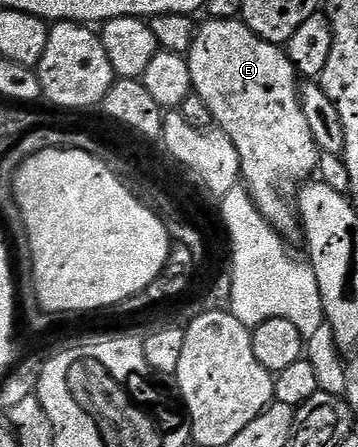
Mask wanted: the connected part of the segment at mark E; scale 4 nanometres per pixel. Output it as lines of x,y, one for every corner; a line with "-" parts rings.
240,18
206,19
204,23
198,27
197,37
193,39
191,50
187,53
193,91
210,110
212,123
235,144
235,150
239,152
243,186
248,190
259,214
263,214
265,221
282,237
298,235
299,220
294,205
285,201
284,194
277,187
280,184
300,185
308,181
318,171
319,153
315,138
311,138
311,126
307,126
307,118
303,118
295,66
278,45
259,39

